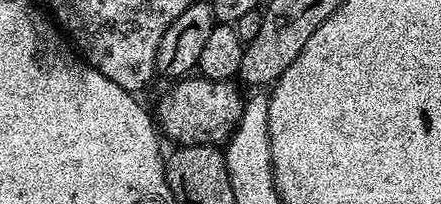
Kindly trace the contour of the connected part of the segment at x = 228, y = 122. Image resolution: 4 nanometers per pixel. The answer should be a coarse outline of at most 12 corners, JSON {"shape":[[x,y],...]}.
{"shape":[[182,78],[156,111],[175,145],[225,145],[244,95],[234,80]]}

